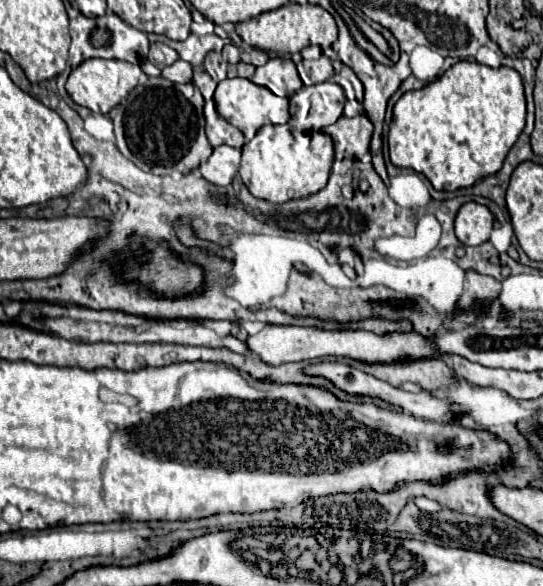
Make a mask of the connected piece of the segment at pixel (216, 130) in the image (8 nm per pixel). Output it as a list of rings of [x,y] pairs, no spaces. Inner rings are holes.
[[[213,100],[205,102],[205,130],[207,130],[207,138],[213,148],[227,144],[227,146],[241,150],[241,146],[245,144],[245,136],[217,114]]]

